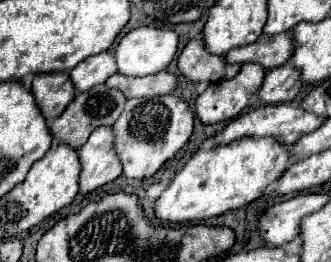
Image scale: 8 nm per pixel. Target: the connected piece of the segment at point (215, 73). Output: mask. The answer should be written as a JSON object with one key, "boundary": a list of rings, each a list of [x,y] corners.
{"boundary":[[[190,40],[178,58],[180,72],[192,82],[220,82],[224,78],[236,76],[240,66],[226,64],[224,56],[214,56],[202,44],[204,40]]]}

